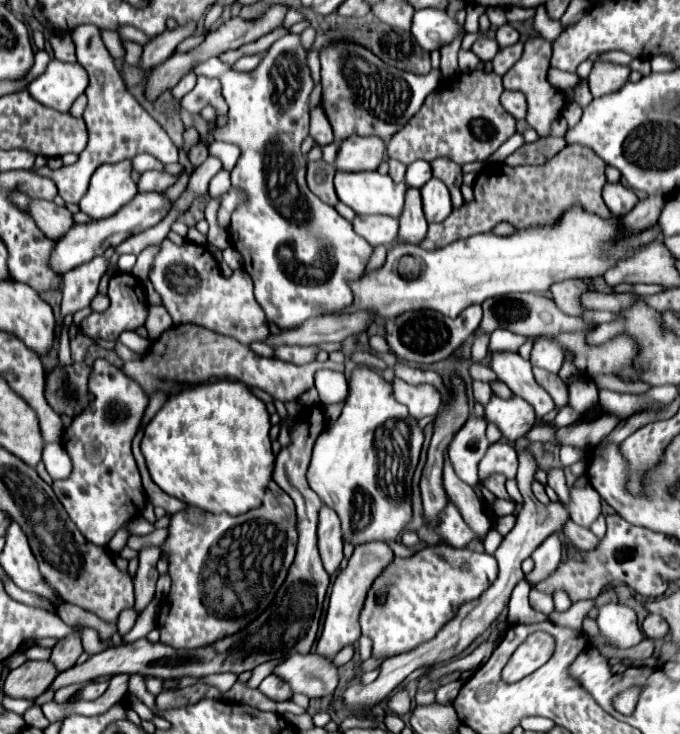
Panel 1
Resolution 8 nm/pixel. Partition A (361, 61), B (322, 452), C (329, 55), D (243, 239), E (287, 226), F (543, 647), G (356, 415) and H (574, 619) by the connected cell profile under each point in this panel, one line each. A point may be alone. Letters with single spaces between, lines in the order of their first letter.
A C
B G
D E
F
H

